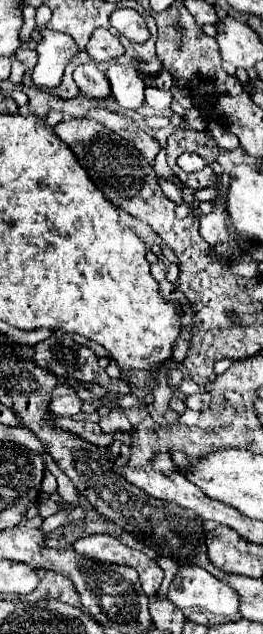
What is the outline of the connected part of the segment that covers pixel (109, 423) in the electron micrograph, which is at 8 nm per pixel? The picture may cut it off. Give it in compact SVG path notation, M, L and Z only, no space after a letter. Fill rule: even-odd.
M111 409L109 415L101 417L99 419L99 427L105 431L105 433L115 433L115 431L133 431L131 423L127 421L125 413L119 411L119 409Z

